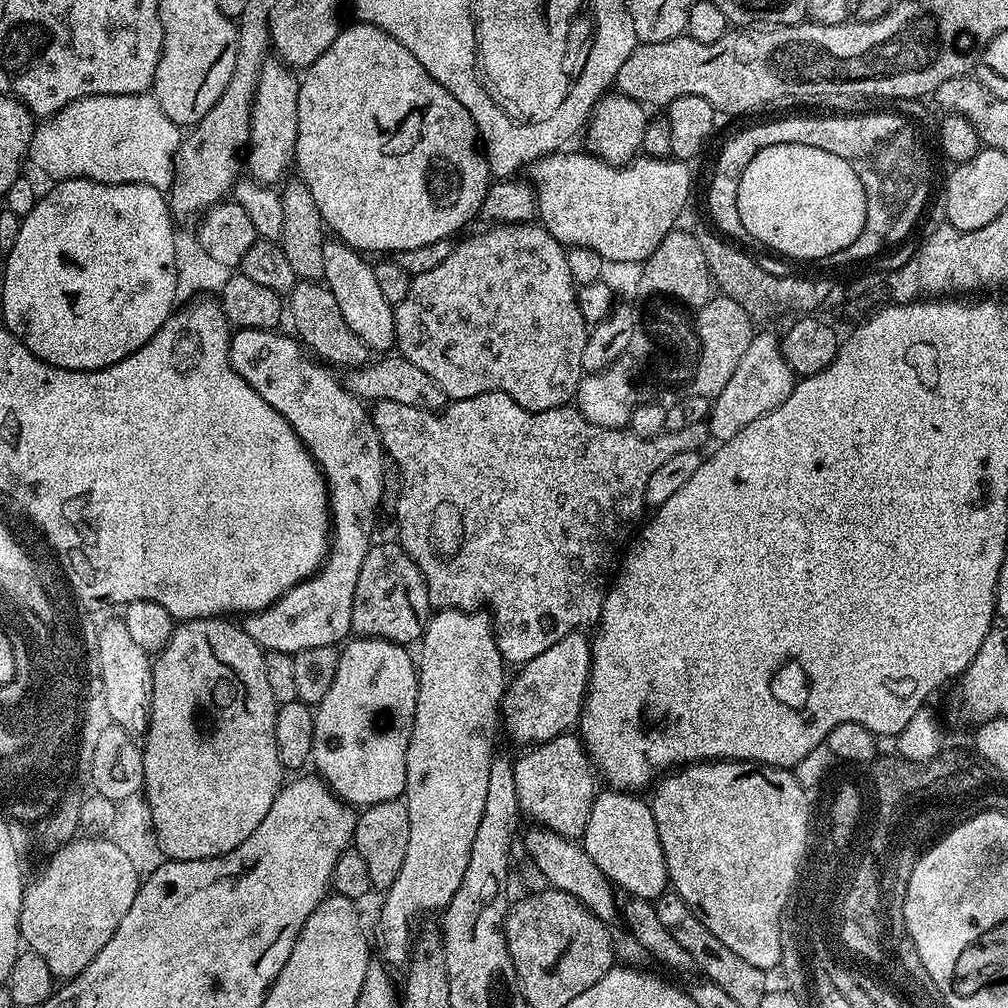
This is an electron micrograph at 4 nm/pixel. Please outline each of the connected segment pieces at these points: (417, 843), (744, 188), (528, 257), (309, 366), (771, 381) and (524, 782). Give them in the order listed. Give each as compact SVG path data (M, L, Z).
M445 608L437 611L425 623L423 635L418 641L420 656L418 652L418 702L414 710L414 726L410 734L410 746L406 746L406 786L402 797L408 805L410 814L410 846L406 846L406 862L402 862L402 870L398 878L383 893L384 905L380 908L380 917L376 920L376 940L374 936L374 948L380 951L379 959L385 965L392 964L407 965L412 955L412 941L414 939L414 927L412 923L419 918L423 912L436 912L448 907L458 886L462 886L462 874L466 874L468 869L468 859L470 858L470 846L474 846L474 834L478 834L478 822L482 822L482 809L486 806L486 785L490 779L490 766L494 759L496 748L496 724L502 720L502 705L504 703L504 689L506 687L506 675L504 669L506 663L499 648L496 645L496 636L493 632L491 619L483 611L473 610L464 612L461 608Z
M775 144L759 152L738 182L738 218L758 245L765 244L784 256L815 262L845 250L862 232L866 222L866 194L853 161L838 158L813 146Z
M525 222L523 224L498 224L488 226L485 232L472 236L469 240L457 243L453 247L450 258L442 261L442 266L434 266L434 270L426 270L426 274L418 274L412 277L410 290L406 298L394 306L394 330L396 331L395 351L405 356L418 370L430 374L434 382L443 390L449 401L465 400L474 398L478 394L487 392L504 392L518 406L522 406L531 412L541 412L551 408L562 408L569 403L568 400L577 395L580 390L580 382L584 367L582 366L582 350L586 350L586 338L590 328L582 318L582 310L578 310L576 294L578 288L570 274L570 262L565 245L559 244L544 227L536 222Z
M267 328L235 329L231 333L230 362L234 370L238 370L238 374L246 378L250 386L254 386L254 394L259 394L262 402L270 402L270 406L274 406L274 410L278 410L278 414L282 414L282 418L290 422L294 434L298 434L298 438L320 467L324 483L328 485L330 547L323 564L309 579L293 586L284 596L279 596L270 608L263 612L249 612L242 620L244 632L250 634L250 638L254 638L256 645L265 652L295 654L302 650L331 648L349 639L358 574L361 573L367 552L374 545L372 527L376 524L376 512L380 508L380 495L384 489L382 474L386 453L380 444L380 435L369 409L360 397L353 396L341 381L339 384L319 359L309 355L305 345L295 335L283 336L282 333L283 331Z
M757 331L747 346L746 353L742 354L733 377L711 403L706 422L709 435L718 442L734 437L740 429L785 401L792 392L795 381L795 373L781 354L779 337L772 332Z
M576 734L555 736L525 752L528 752L525 756L515 757L512 766L521 813L541 828L549 828L569 838L583 837L598 791L594 765L588 759L583 740Z

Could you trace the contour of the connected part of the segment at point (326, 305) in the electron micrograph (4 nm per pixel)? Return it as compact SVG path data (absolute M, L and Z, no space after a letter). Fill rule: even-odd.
M310 280L297 282L291 292L287 293L286 312L290 320L292 316L292 324L296 327L295 335L321 361L329 365L337 364L343 370L363 368L369 363L370 350L364 345L362 338L358 338L358 334L354 334L354 330L346 326L346 318L342 318L342 310L338 310L338 301L327 284Z

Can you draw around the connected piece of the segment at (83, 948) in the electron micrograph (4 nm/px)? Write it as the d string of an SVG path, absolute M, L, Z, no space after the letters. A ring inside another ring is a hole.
M73 838L66 844L61 844L55 849L56 852L44 864L44 869L40 872L40 877L36 881L27 885L24 894L24 905L20 911L20 938L21 941L34 954L38 954L45 960L46 966L50 966L53 977L57 981L67 982L76 979L78 974L82 974L82 970L86 970L86 966L90 966L90 962L94 962L94 958L98 958L98 954L102 950L102 946L106 946L106 942L110 942L110 938L114 938L114 930L118 930L118 922L122 922L122 918L126 918L126 910L130 910L130 906L134 906L134 898L138 894L142 883L142 877L135 872L133 863L125 855L125 851L120 850L114 841L109 838L96 838L100 840L80 840L81 838Z

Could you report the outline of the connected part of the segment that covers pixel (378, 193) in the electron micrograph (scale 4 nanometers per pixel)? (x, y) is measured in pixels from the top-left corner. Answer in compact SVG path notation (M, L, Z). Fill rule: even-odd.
M352 22L349 28L348 25L341 27L338 38L330 42L330 50L326 50L326 54L322 54L322 58L315 60L303 73L298 90L298 142L294 168L295 171L300 171L299 179L310 190L331 235L364 254L391 254L402 250L414 250L414 246L430 246L430 242L455 237L455 232L472 215L475 217L479 213L490 183L488 162L484 159L474 122L470 114L466 114L466 106L462 106L462 102L458 102L458 98L454 98L454 94L450 94L446 86L430 78L426 66L422 66L422 62L418 62L418 58L414 58L414 54L410 54L410 50L402 46L402 42L390 38L386 30L363 22Z

